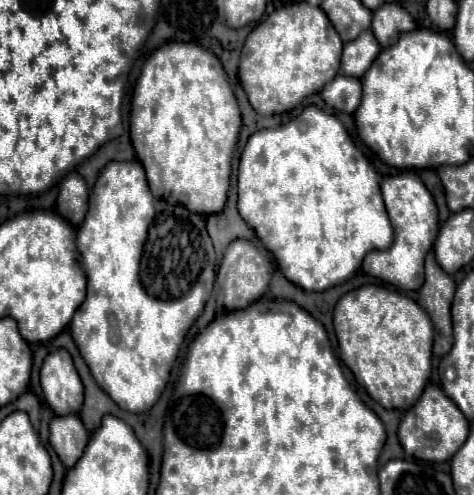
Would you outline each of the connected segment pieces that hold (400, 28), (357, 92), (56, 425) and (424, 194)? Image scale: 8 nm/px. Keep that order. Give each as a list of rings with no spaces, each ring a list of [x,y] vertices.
[[[383,4],[373,12],[373,24],[371,30],[375,32],[375,38],[383,48],[395,44],[401,34],[415,30],[415,20],[411,14],[397,6],[397,4]]]
[[[337,74],[335,80],[331,80],[323,92],[321,92],[323,100],[327,102],[327,106],[339,110],[339,112],[347,112],[353,114],[355,108],[359,106],[359,96],[361,96],[361,82],[351,78],[351,76],[343,76]]]
[[[55,416],[49,426],[49,442],[57,456],[61,458],[63,466],[69,470],[73,468],[89,440],[89,432],[83,426],[79,416]]]
[[[405,172],[405,174],[397,174],[397,176],[386,176],[383,178],[380,188],[387,212],[389,212],[389,220],[395,230],[395,240],[393,240],[393,246],[389,246],[387,250],[369,252],[363,260],[363,270],[369,276],[395,284],[403,290],[419,290],[423,284],[425,254],[431,250],[433,240],[439,232],[435,200],[417,174]]]

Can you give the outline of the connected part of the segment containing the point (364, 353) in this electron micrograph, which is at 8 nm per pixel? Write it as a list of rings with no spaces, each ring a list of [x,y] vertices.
[[[367,284],[337,302],[333,324],[341,360],[375,402],[387,410],[407,410],[419,400],[431,376],[433,324],[417,302],[387,288]]]

